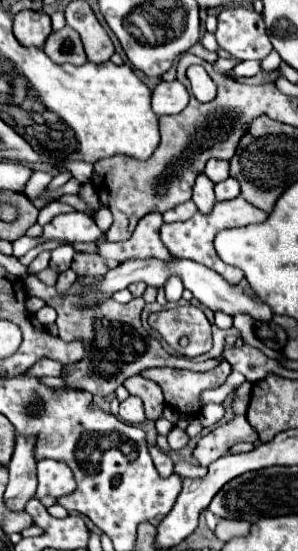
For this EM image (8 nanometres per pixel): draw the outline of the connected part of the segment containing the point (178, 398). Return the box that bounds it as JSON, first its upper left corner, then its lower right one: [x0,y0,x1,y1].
[141,360,231,414]

